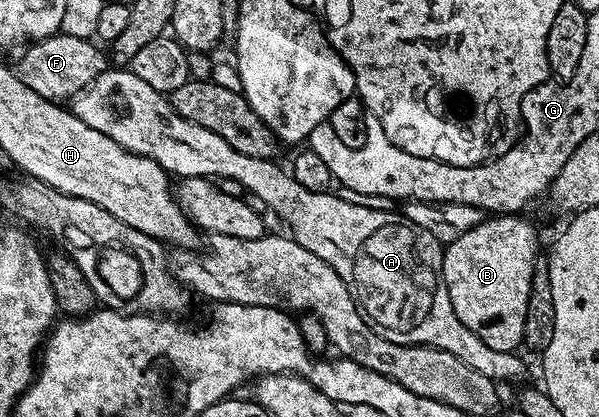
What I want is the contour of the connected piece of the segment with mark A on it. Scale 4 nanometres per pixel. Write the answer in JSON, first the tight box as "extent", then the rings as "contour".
{"extent":[70,68,528,384],"contour":[[[130,68],[103,70],[88,87],[78,91],[70,99],[70,109],[78,116],[78,120],[82,120],[82,124],[90,124],[90,128],[102,132],[102,136],[110,136],[114,144],[126,148],[131,154],[154,160],[169,176],[175,176],[177,179],[201,177],[238,180],[245,192],[253,199],[261,198],[292,229],[289,230],[291,237],[295,238],[298,244],[302,244],[302,248],[326,260],[326,264],[330,264],[330,268],[334,268],[334,272],[342,276],[348,294],[356,301],[359,313],[383,334],[384,340],[403,346],[437,346],[450,352],[450,356],[458,356],[462,364],[470,364],[474,372],[482,372],[482,376],[497,384],[516,382],[527,372],[528,366],[519,358],[519,353],[494,352],[494,348],[486,348],[486,344],[482,344],[482,340],[478,340],[478,336],[474,336],[474,332],[470,332],[470,328],[466,328],[466,324],[458,320],[454,304],[450,304],[450,292],[446,292],[442,276],[444,246],[433,234],[426,232],[426,228],[418,228],[418,224],[404,217],[403,213],[374,211],[347,203],[346,200],[340,199],[336,192],[323,194],[302,188],[302,184],[298,184],[298,180],[294,180],[287,169],[282,170],[275,166],[275,161],[246,156],[246,152],[230,148],[230,144],[226,144],[222,136],[210,132],[210,128],[202,128],[178,116],[171,101],[154,88],[150,88],[146,80],[134,76]]]}

